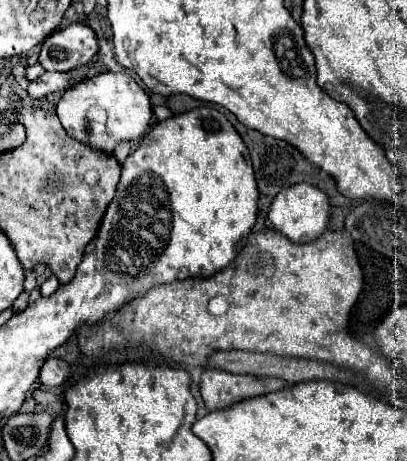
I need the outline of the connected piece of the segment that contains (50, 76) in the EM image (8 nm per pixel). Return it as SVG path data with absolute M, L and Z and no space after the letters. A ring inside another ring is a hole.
M45 72L37 80L29 82L27 94L31 100L43 100L49 94L69 90L75 84L77 84L77 80L73 80L69 72Z

